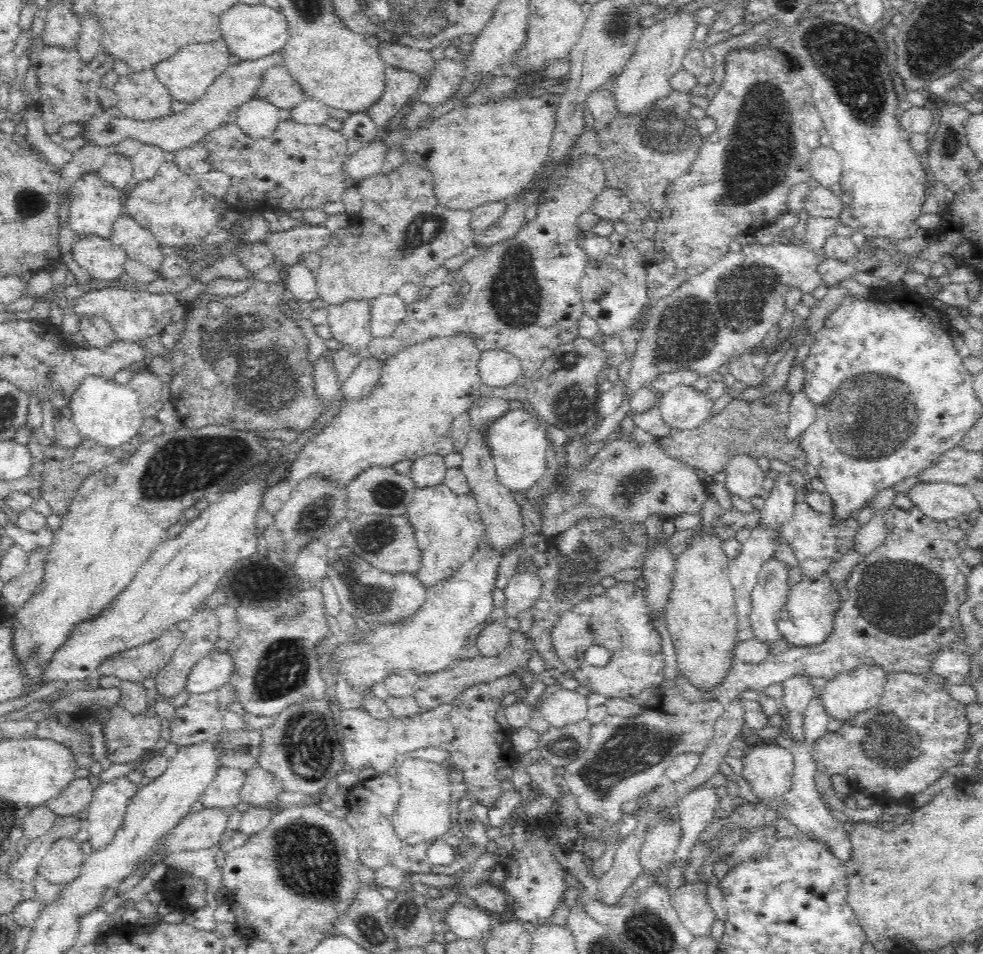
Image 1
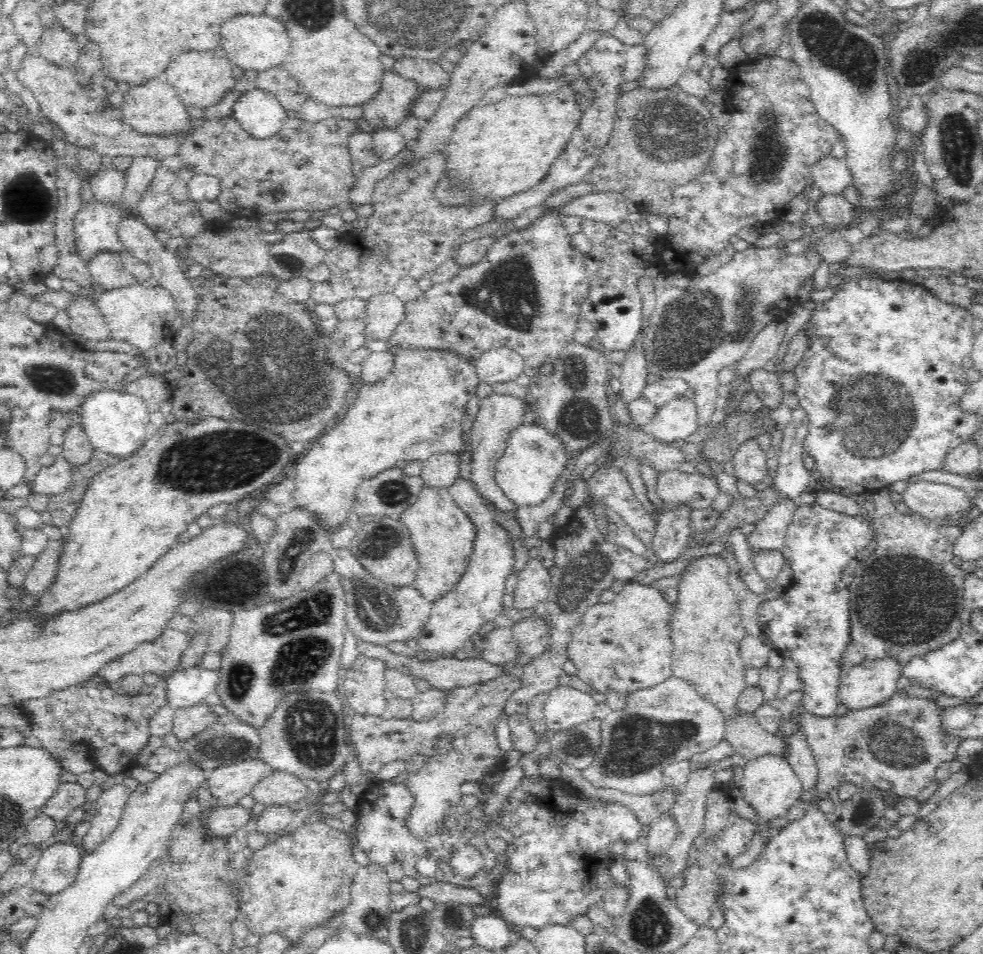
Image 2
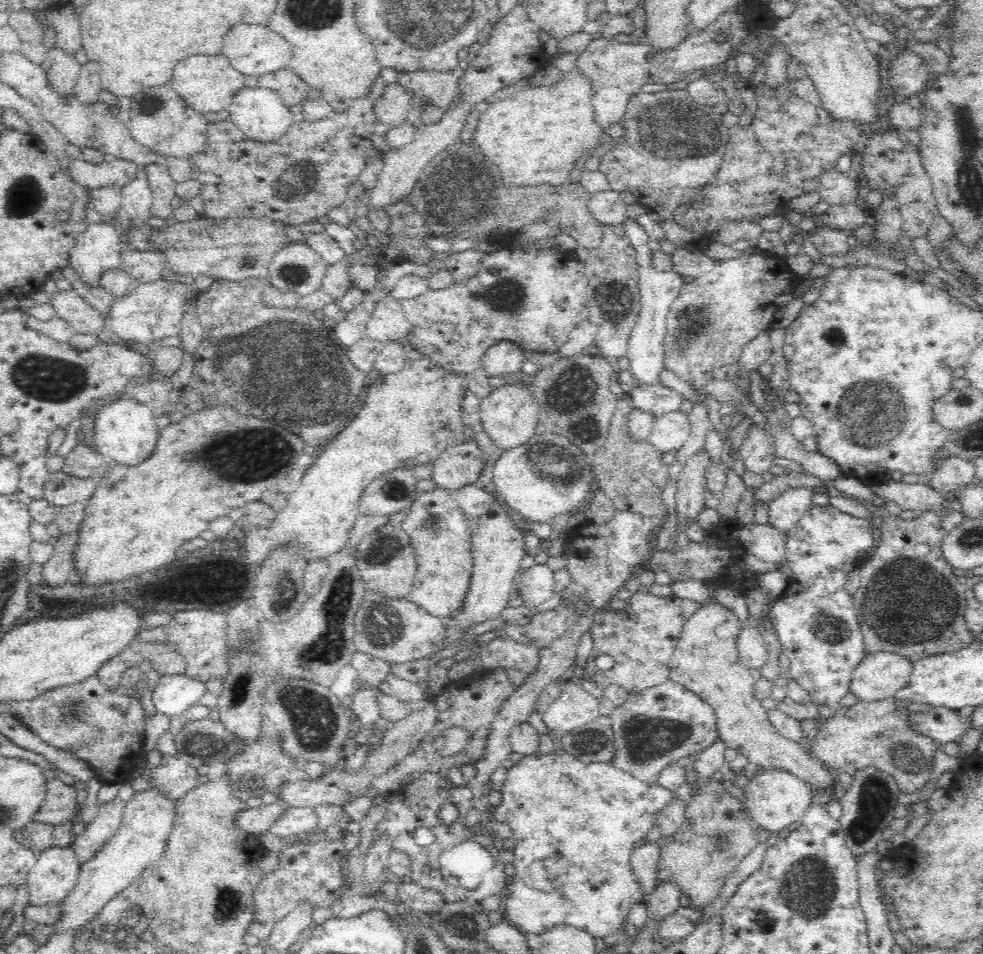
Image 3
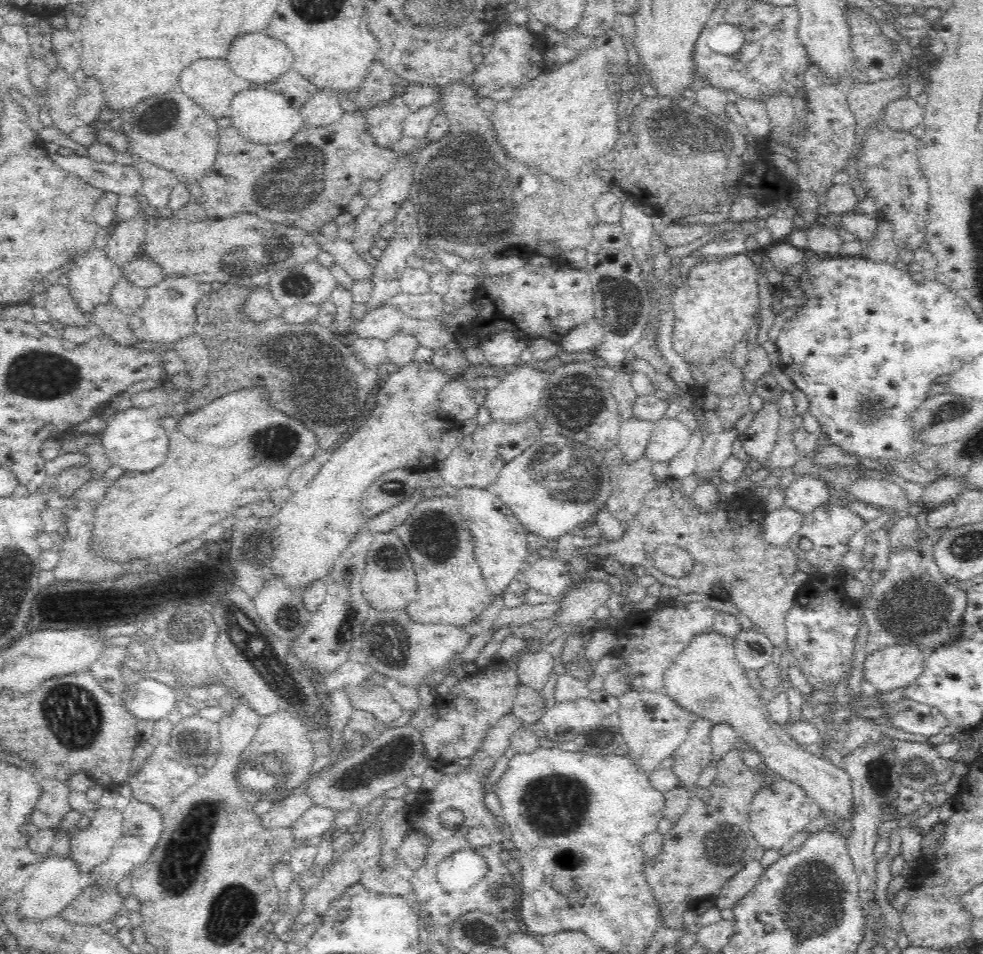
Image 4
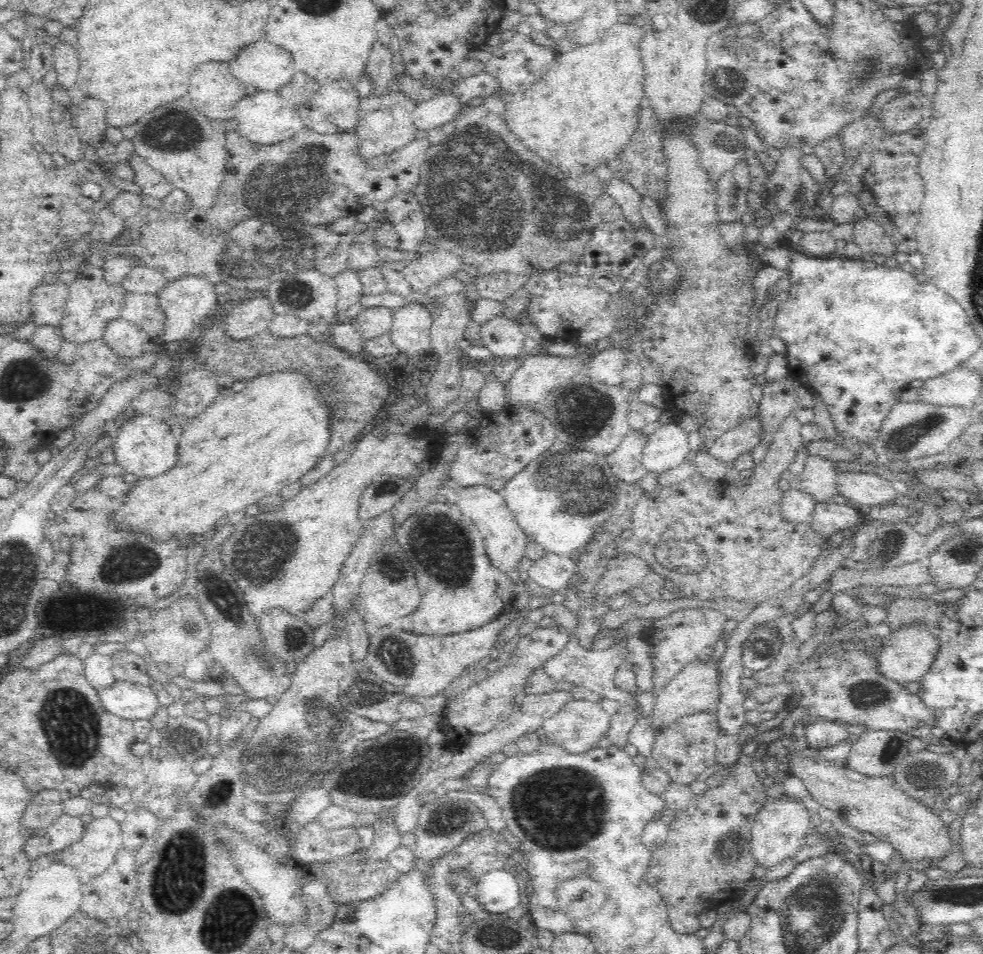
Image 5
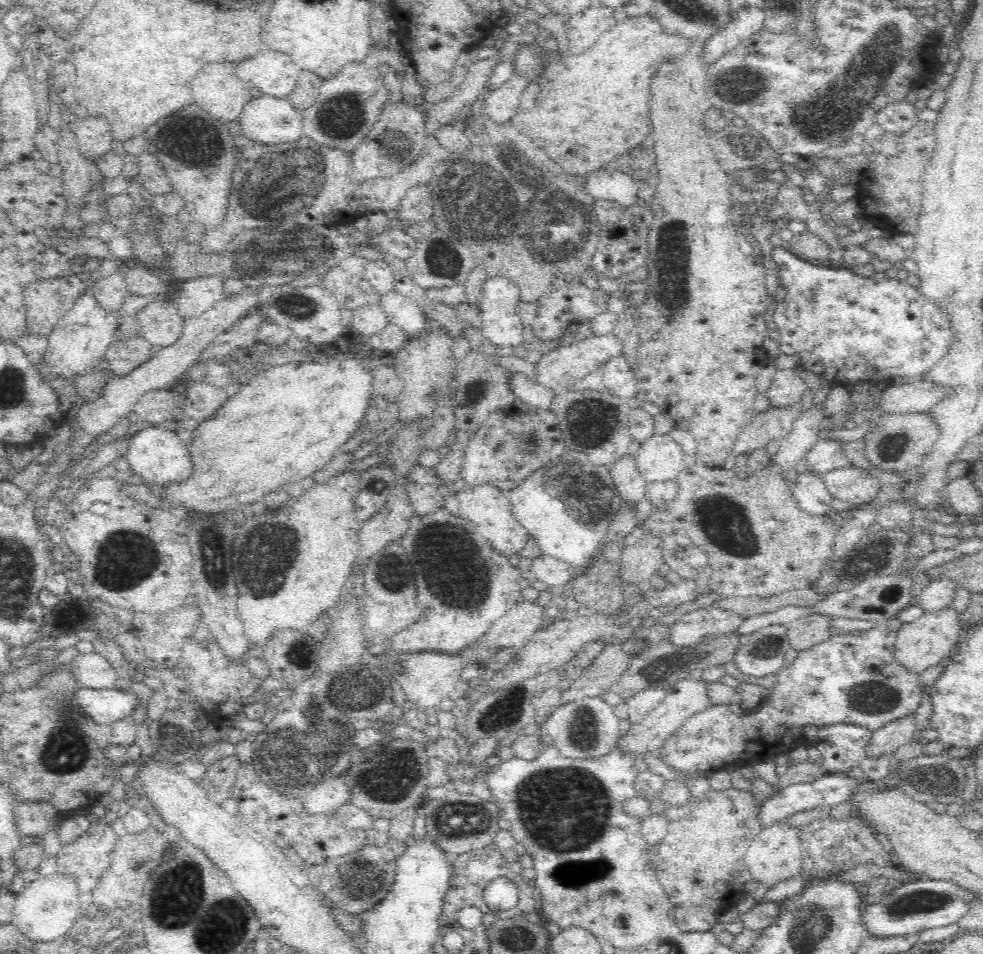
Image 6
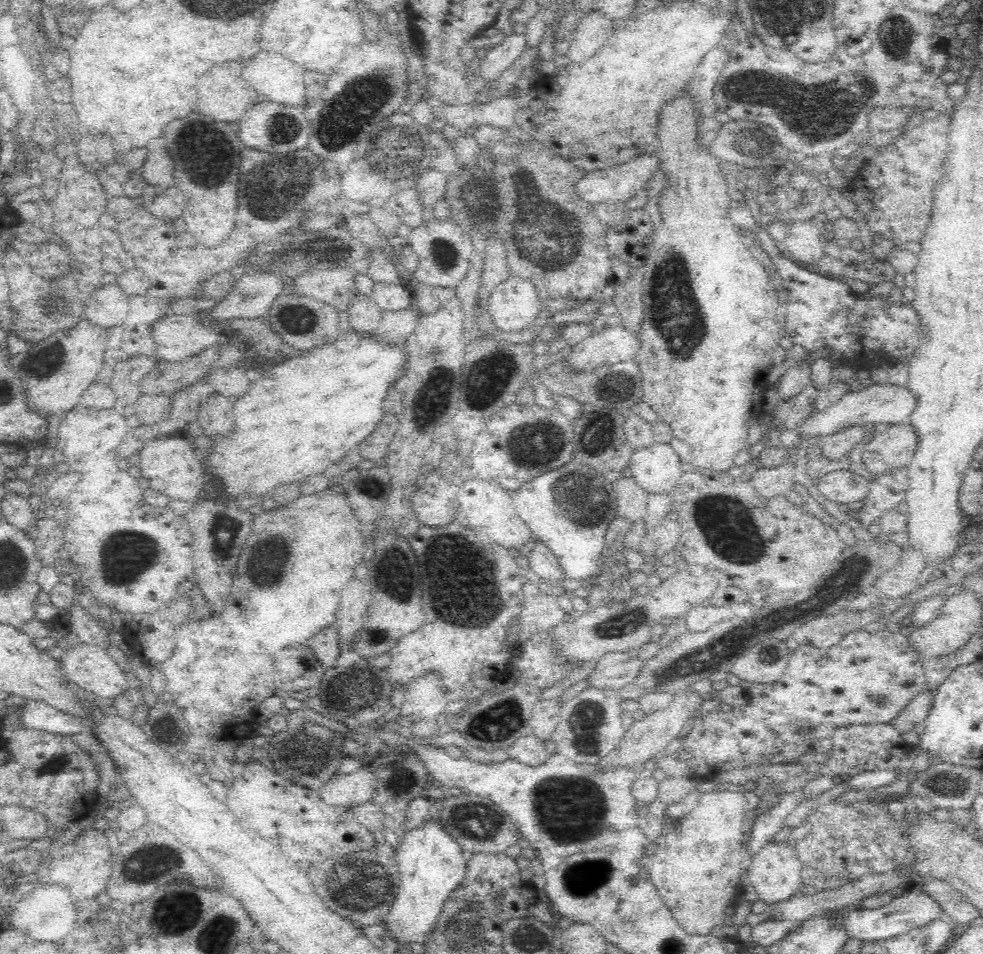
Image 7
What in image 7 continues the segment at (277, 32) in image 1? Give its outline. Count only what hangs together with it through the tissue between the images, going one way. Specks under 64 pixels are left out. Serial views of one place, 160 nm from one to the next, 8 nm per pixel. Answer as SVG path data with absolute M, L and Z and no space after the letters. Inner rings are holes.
M258 52L242 70L242 76L266 100L298 108L308 102L304 72L304 68L280 54Z

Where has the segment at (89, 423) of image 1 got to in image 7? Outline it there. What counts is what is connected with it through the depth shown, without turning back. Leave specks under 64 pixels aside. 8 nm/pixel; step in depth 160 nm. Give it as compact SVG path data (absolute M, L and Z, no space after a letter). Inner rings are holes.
M184 433L167 435L166 438L160 438L160 440L152 440L140 452L142 458L138 456L136 460L140 460L142 474L144 474L144 478L150 480L150 486L154 490L158 490L170 498L190 498L190 502L194 502L194 498L200 498L200 492L206 488L208 476L206 476L202 462L196 458L194 446L186 440Z

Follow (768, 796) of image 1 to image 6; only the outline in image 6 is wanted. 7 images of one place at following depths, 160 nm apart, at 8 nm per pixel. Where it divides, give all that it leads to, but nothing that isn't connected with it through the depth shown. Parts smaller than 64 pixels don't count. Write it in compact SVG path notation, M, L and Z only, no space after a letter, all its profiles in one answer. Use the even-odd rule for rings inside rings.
M784 820L776 822L770 828L762 829L747 851L746 871L758 885L762 884L768 889L774 888L776 884L780 884L784 880L796 878L800 874L804 875L799 828Z

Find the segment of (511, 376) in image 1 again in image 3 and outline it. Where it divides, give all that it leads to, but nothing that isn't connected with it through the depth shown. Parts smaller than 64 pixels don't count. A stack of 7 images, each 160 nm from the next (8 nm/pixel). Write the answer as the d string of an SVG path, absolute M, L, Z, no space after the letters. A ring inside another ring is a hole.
M506 338L498 339L482 355L481 366L488 377L514 374L521 370L525 353L516 343Z

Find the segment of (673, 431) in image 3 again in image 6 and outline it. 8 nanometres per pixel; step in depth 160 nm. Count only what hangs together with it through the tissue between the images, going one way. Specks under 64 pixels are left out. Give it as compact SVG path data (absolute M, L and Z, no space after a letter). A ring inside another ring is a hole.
M670 433L654 434L636 454L638 472L646 482L674 480L689 462L682 447Z

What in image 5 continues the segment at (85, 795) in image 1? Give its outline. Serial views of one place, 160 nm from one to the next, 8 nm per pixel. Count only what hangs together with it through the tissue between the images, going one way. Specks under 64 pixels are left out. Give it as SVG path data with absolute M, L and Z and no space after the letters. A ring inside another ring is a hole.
M43 789L31 796L23 812L21 824L35 834L43 833L62 815L63 800L60 793Z

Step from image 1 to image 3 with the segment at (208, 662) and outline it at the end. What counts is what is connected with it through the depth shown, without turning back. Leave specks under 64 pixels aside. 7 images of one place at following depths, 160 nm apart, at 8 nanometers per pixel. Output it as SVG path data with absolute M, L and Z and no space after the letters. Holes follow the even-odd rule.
M162 675L151 692L151 704L156 712L166 716L184 714L207 692L205 684L182 675Z

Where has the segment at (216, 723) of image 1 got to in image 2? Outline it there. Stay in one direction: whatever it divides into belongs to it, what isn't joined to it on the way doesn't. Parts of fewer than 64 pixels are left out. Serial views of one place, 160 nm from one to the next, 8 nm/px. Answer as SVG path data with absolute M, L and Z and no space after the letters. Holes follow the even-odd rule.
M205 702L194 704L190 708L178 708L174 714L172 732L178 740L186 740L200 734L209 724L217 721L218 717Z

